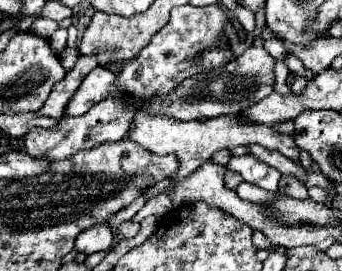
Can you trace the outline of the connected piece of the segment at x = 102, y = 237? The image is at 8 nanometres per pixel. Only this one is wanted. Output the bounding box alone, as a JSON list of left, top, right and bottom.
[74,225,112,253]

